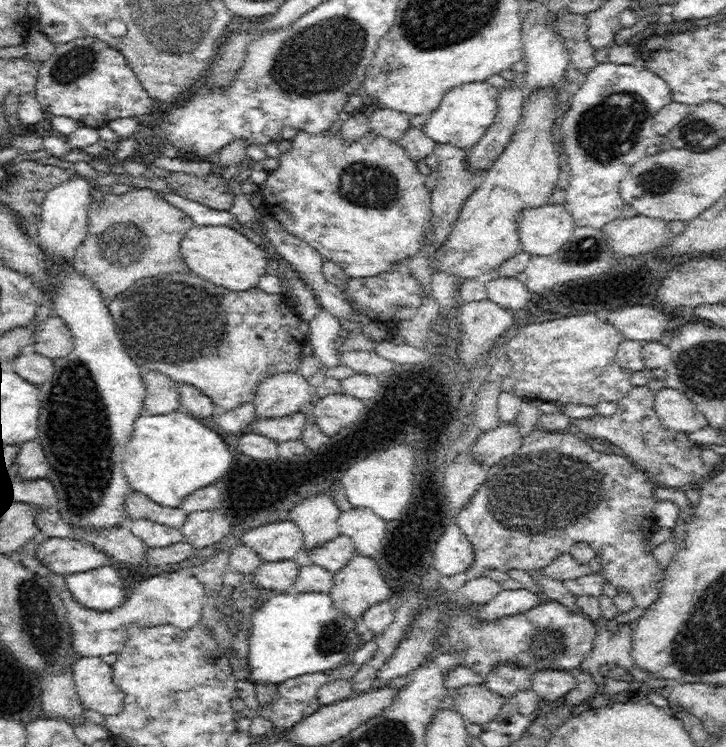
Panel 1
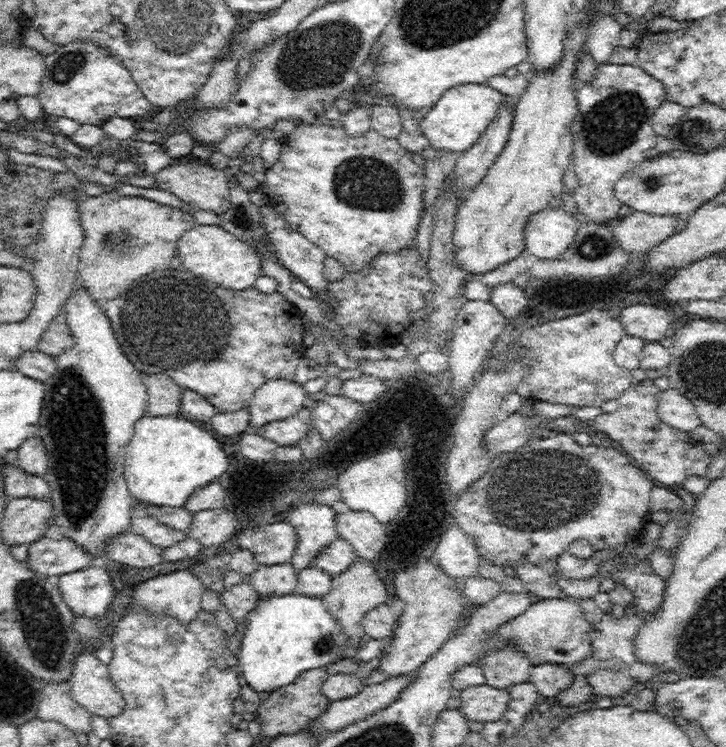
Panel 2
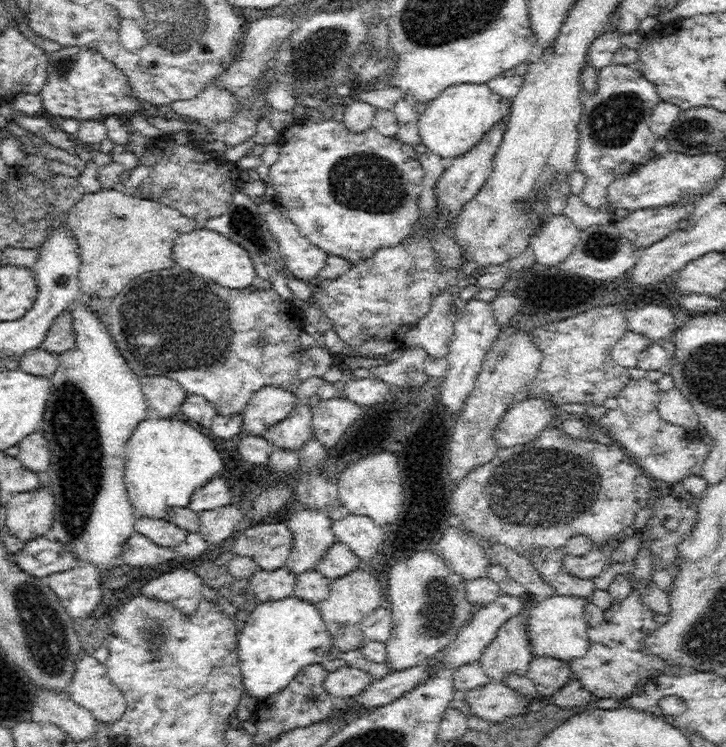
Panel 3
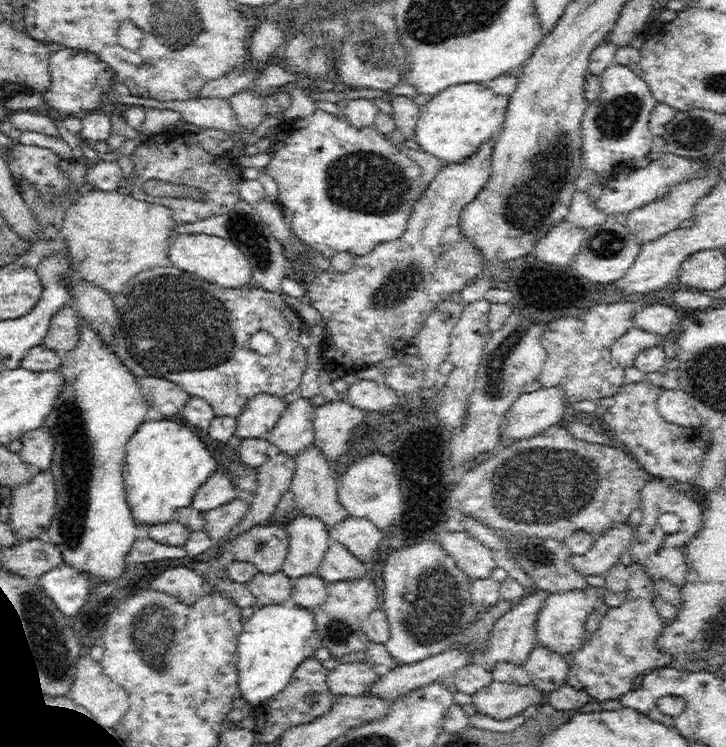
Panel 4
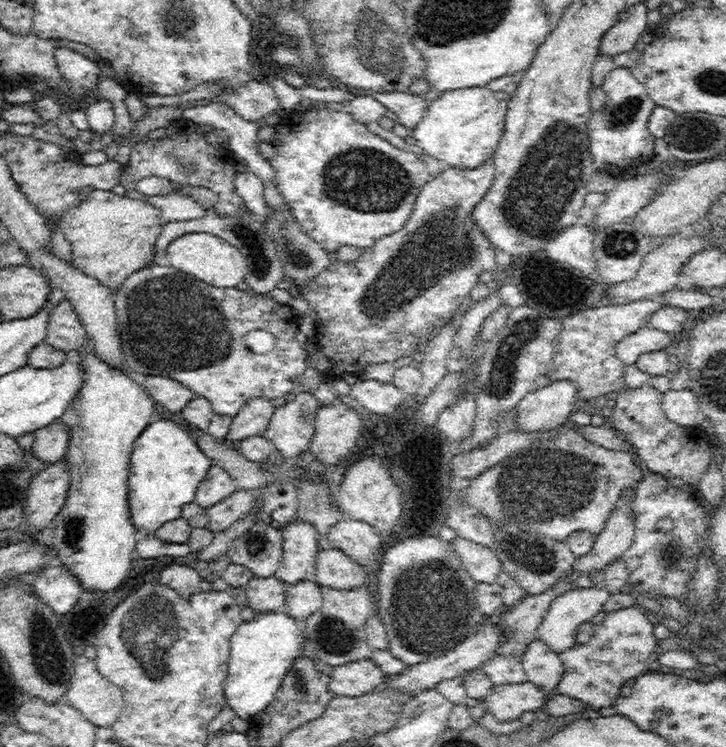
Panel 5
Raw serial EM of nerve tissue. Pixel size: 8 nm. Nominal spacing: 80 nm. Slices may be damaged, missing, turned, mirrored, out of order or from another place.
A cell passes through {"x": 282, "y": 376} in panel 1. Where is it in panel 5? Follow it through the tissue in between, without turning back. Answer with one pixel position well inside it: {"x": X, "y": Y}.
{"x": 255, "y": 416}

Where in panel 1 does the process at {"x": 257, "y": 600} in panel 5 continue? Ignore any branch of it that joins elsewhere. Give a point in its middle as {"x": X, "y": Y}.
{"x": 276, "y": 577}

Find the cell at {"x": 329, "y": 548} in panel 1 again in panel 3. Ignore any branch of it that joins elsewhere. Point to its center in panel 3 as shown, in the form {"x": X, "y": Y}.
{"x": 341, "y": 560}

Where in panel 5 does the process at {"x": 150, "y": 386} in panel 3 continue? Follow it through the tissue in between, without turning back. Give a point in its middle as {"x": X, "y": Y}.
{"x": 168, "y": 393}

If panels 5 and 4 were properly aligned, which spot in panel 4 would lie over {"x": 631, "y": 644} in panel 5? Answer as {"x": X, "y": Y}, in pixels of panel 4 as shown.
{"x": 637, "y": 638}

